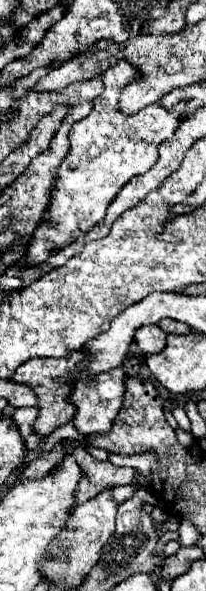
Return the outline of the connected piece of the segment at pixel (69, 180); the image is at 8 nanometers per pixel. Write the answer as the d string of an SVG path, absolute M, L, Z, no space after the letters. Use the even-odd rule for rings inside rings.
M120 61L116 67L102 75L104 93L92 101L88 117L72 125L68 135L70 151L62 161L50 203L44 211L44 223L34 231L32 243L26 249L24 265L42 265L54 251L70 245L106 215L106 207L118 195L118 191L136 175L146 173L158 161L158 145L170 139L180 125L180 113L186 111L186 101L176 109L164 109L160 105L148 105L140 113L128 117L118 109L118 97L130 81L138 77L136 69L128 61Z

